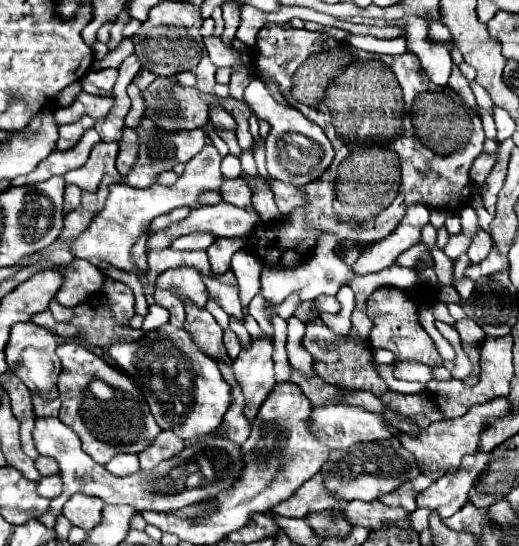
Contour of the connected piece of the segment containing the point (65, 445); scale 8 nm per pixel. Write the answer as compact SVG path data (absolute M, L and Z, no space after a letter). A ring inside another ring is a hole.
M36 417L36 429L34 429L34 441L40 455L54 457L60 467L62 475L62 493L50 503L50 509L38 520L48 528L54 528L56 515L62 513L64 503L74 493L86 493L100 497L104 503L114 505L130 505L136 511L176 511L186 505L216 497L220 491L230 489L230 485L240 477L242 471L242 459L240 449L232 445L224 437L206 437L196 445L184 447L174 459L168 459L166 463L160 463L154 467L154 471L136 471L126 477L116 477L108 473L102 465L98 465L90 455L86 455L80 447L80 439L70 427L62 425L56 417Z

